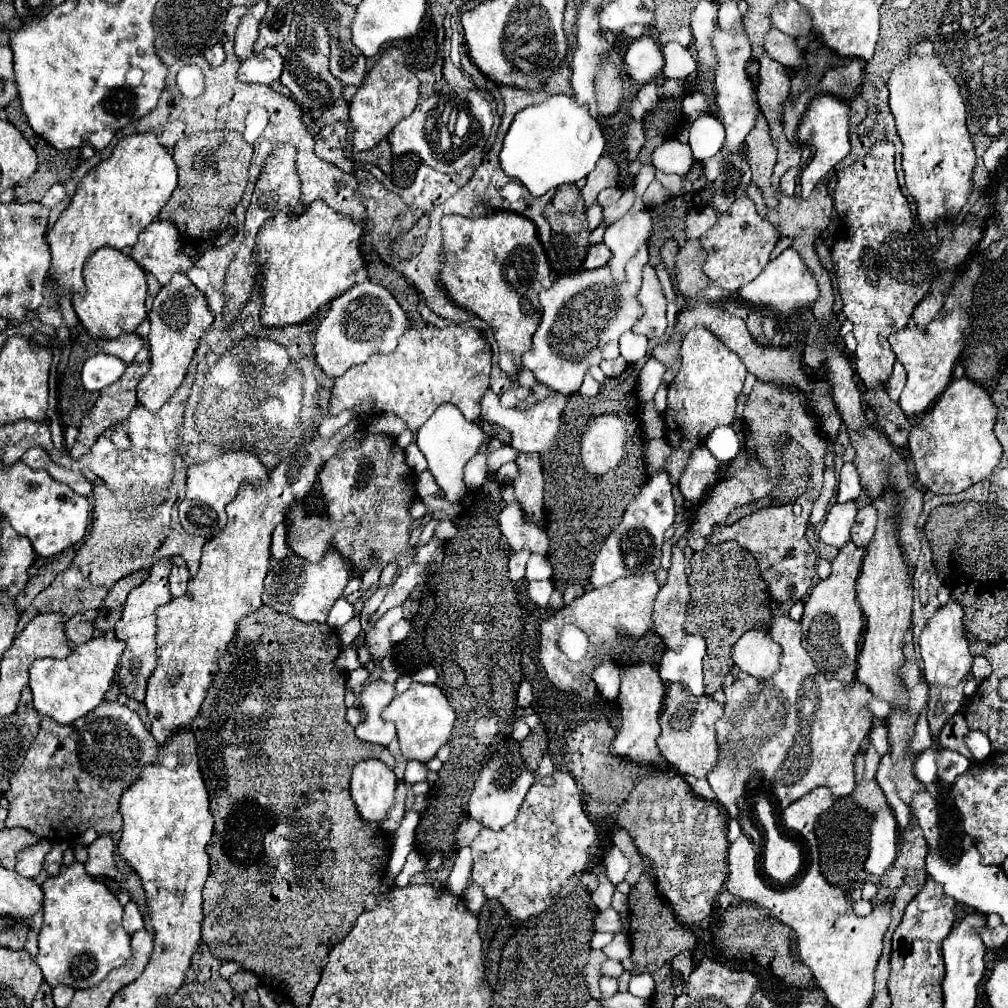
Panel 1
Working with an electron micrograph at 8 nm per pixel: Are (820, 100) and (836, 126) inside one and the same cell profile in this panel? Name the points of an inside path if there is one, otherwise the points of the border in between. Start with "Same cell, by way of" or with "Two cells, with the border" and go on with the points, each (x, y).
Same cell, by way of (833, 112)

